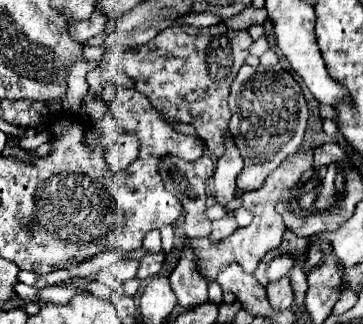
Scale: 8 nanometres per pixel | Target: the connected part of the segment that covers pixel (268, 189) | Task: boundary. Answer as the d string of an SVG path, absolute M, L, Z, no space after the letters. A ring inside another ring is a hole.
M312 150L304 152L304 154L292 154L288 160L284 160L284 164L280 164L280 168L276 172L272 172L272 176L268 176L264 188L254 190L254 192L246 192L242 196L242 204L244 208L248 208L254 214L254 220L250 226L246 228L238 228L234 234L230 234L228 238L222 238L218 244L210 238L186 238L186 246L194 252L196 256L196 268L200 272L202 278L206 278L208 282L216 280L216 274L230 266L232 262L238 264L246 274L252 274L256 270L256 266L260 264L260 260L264 258L264 254L272 248L276 248L282 242L282 234L286 232L286 226L282 222L282 218L276 214L276 202L280 200L280 196L290 190L300 176L312 166Z

